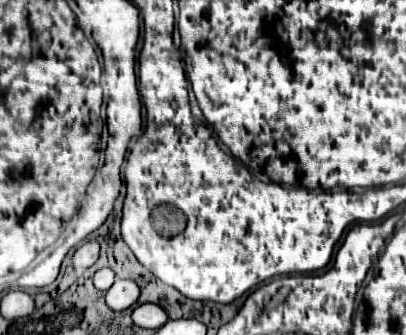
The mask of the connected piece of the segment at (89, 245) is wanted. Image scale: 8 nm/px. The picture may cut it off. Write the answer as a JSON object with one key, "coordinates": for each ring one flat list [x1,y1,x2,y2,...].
{"coordinates":[[90,239,76,249,76,253,72,257,72,265,76,269,88,269,96,263,98,255,100,255,100,243,96,239]]}

